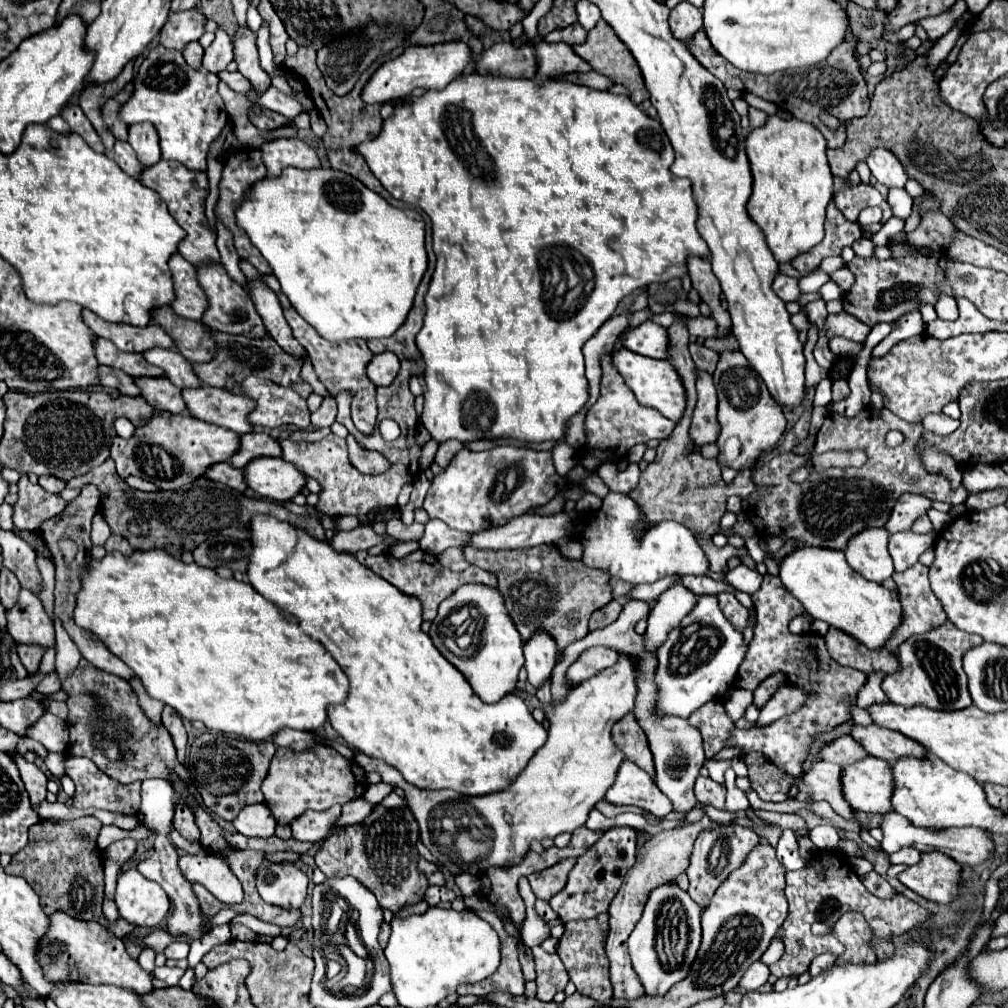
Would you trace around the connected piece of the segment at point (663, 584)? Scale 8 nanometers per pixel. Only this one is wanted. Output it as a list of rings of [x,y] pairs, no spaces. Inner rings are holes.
[[[663,577],[659,581],[655,581],[653,585],[637,585],[637,587],[631,587],[631,591],[627,593],[629,597],[633,599],[643,599],[643,601],[655,601],[669,585],[673,583],[673,577]]]

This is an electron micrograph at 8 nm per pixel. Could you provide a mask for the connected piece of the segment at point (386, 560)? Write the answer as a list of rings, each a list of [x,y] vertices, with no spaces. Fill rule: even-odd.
[[[421,549],[409,553],[403,559],[397,559],[391,553],[381,553],[377,557],[371,557],[367,551],[357,551],[355,557],[357,557],[359,563],[367,565],[373,573],[377,573],[379,577],[383,577],[391,585],[395,585],[399,591],[403,591],[407,595],[415,595],[421,601],[421,605],[423,605],[423,619],[427,619],[427,621],[435,619],[439,603],[445,597],[449,597],[449,593],[453,593],[453,589],[457,589],[459,585],[465,585],[465,583],[485,583],[485,585],[493,585],[493,587],[497,585],[497,575],[495,573],[489,573],[489,571],[473,567],[473,565],[469,569],[461,571],[461,573],[455,573],[451,569],[445,569],[437,561],[437,557],[431,557],[425,551],[421,551]]]

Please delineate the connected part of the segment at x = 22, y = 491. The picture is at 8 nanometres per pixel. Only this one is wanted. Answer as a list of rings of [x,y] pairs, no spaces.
[[[21,475],[17,481],[19,487],[19,501],[13,505],[13,523],[19,529],[35,531],[41,521],[55,517],[67,505],[59,495],[45,493],[39,485],[33,485],[27,475]]]

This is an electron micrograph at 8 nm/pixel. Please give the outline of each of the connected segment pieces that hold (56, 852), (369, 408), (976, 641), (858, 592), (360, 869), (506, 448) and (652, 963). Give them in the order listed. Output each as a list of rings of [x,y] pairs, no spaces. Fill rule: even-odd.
[[[39,821],[29,829],[29,843],[25,849],[21,849],[17,855],[13,855],[11,863],[5,867],[9,875],[21,875],[27,879],[27,883],[35,889],[35,893],[41,899],[43,911],[49,915],[53,911],[65,911],[71,917],[95,921],[109,931],[113,931],[117,937],[123,937],[131,933],[133,925],[129,929],[119,929],[119,925],[109,923],[101,913],[103,903],[103,863],[101,857],[87,849],[77,837],[71,835],[67,829],[81,827],[81,821]]]
[[[295,309],[285,311],[285,319],[293,329],[293,337],[307,349],[307,353],[311,357],[311,363],[315,367],[315,373],[317,373],[319,381],[327,387],[327,391],[329,393],[343,393],[343,391],[353,393],[351,419],[353,419],[355,427],[361,433],[369,435],[373,431],[373,427],[375,427],[377,403],[375,403],[375,385],[365,375],[365,367],[373,357],[373,353],[369,351],[367,343],[363,339],[349,339],[349,341],[337,341],[337,343],[327,341],[309,323],[305,323],[303,317],[295,313]]]
[[[945,621],[943,625],[939,625],[927,633],[911,635],[905,643],[899,645],[899,653],[897,653],[899,669],[893,675],[887,675],[883,679],[881,689],[893,703],[899,703],[905,707],[925,703],[931,709],[941,709],[941,711],[965,709],[973,701],[967,691],[963,655],[969,649],[979,647],[981,643],[983,643],[981,637],[969,635],[969,633],[957,629],[955,625],[951,625],[951,621]]]
[[[825,547],[793,549],[779,561],[779,579],[813,619],[821,619],[831,627],[851,633],[857,641],[869,645],[869,649],[885,647],[887,637],[901,621],[901,605],[895,593],[853,571],[845,561],[843,551]]]
[[[377,805],[363,823],[335,829],[323,841],[321,851],[315,855],[315,861],[327,877],[353,875],[377,897],[383,909],[397,913],[403,907],[421,901],[429,887],[425,875],[417,871],[417,837],[419,827],[409,807],[385,809],[383,805]]]
[[[497,445],[479,453],[461,449],[443,473],[433,477],[423,509],[431,519],[437,517],[451,529],[475,533],[477,529],[489,529],[489,525],[505,525],[505,521],[523,515],[529,507],[545,505],[563,485],[565,481],[555,473],[551,451],[531,451],[513,445]]]
[[[661,885],[649,893],[643,915],[629,935],[627,949],[631,965],[641,979],[645,995],[665,995],[675,983],[689,975],[691,963],[701,947],[701,907],[675,885]]]

